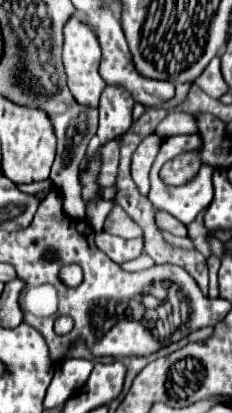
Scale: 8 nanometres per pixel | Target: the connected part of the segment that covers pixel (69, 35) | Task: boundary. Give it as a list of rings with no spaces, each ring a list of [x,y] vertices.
[[[71,17],[65,27],[65,45],[63,45],[63,63],[67,71],[68,87],[77,103],[85,107],[97,109],[97,103],[101,99],[101,91],[107,87],[107,83],[101,79],[99,63],[101,63],[101,45],[97,43],[97,35],[87,25],[83,25],[77,17]]]

